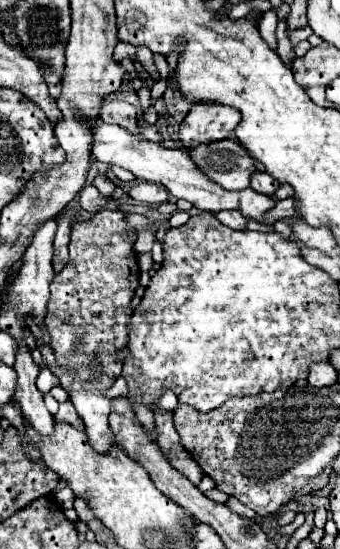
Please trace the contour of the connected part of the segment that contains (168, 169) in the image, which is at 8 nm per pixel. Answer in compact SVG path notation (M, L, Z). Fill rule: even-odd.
M102 118L96 120L88 120L88 128L92 134L92 158L110 166L122 166L126 170L130 170L138 180L148 180L148 182L156 182L168 188L168 192L176 198L184 198L188 202L194 204L194 208L198 210L206 210L206 212L220 212L220 210L240 210L246 218L262 218L262 214L266 210L270 210L270 206L274 206L274 200L266 194L258 194L252 188L244 188L238 192L228 192L222 190L218 184L210 182L200 168L196 168L196 164L190 160L186 150L176 150L176 148L164 148L158 142L152 140L140 140L136 134L128 132L122 126L116 124L108 124Z

